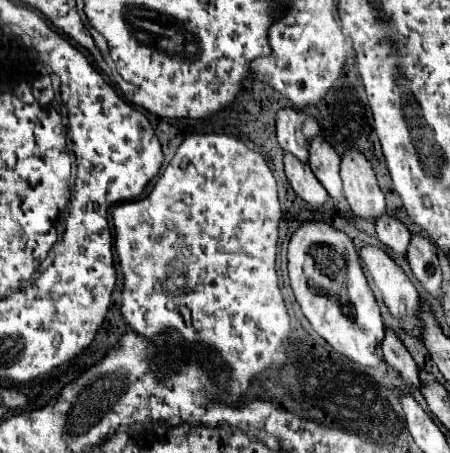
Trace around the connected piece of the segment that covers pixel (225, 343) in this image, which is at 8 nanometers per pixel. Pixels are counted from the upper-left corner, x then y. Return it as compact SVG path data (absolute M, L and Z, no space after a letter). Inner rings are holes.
M189 134L152 193L146 199L115 205L111 216L124 275L122 317L138 335L156 339L162 333L178 333L188 341L202 339L210 349L218 349L232 369L230 401L236 401L248 389L252 377L286 363L284 341L290 335L290 317L276 275L280 203L276 179L260 153L230 135ZM174 201L182 201L186 209L172 213L170 205ZM182 307L190 311L190 325L182 315Z

